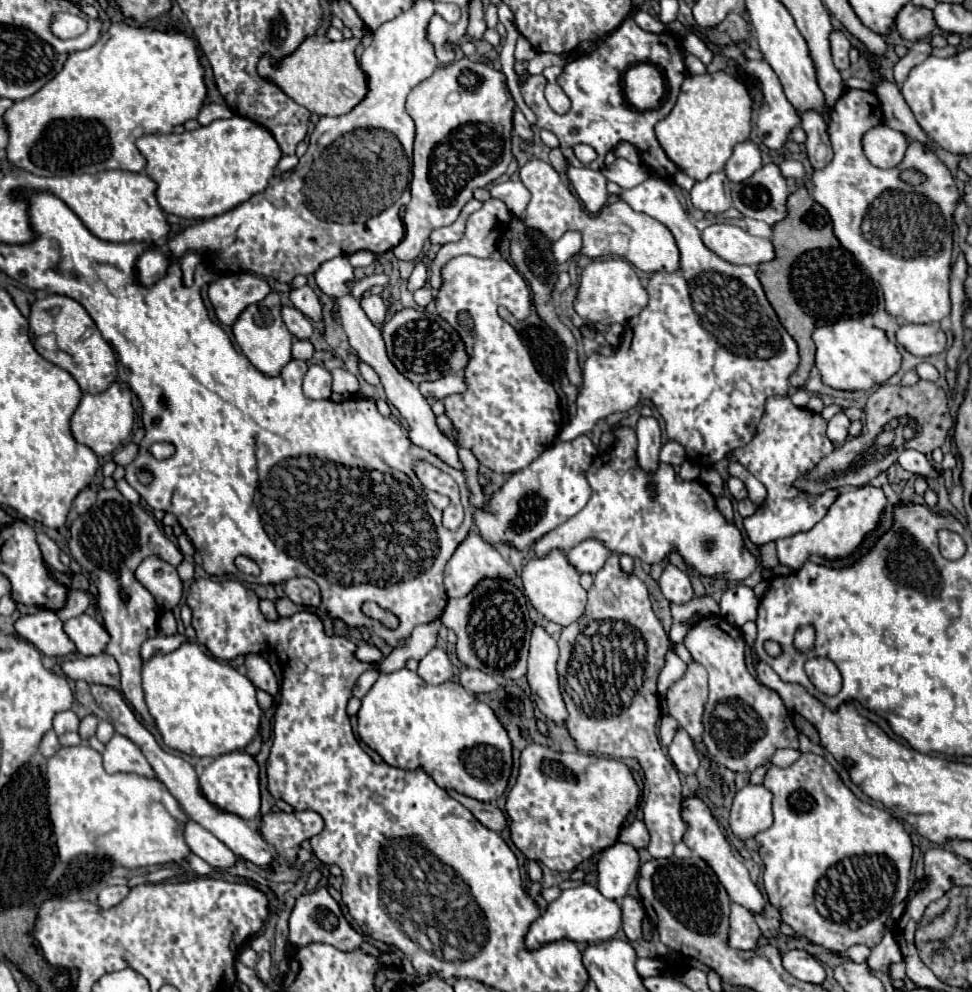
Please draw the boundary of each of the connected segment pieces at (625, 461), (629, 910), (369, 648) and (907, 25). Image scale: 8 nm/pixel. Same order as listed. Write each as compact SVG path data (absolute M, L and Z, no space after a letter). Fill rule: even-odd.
M613 425L613 435L617 439L613 451L601 453L595 457L593 465L587 471L587 481L593 489L589 503L573 517L569 517L565 523L557 525L549 533L545 533L535 545L533 551L537 557L545 557L549 551L559 549L561 553L567 553L571 547L585 539L597 539L601 541L611 553L627 553L635 559L641 559L645 563L661 563L671 547L677 547L683 559L691 569L695 569L701 575L709 577L723 577L727 581L743 581L755 571L755 557L743 549L743 535L735 525L729 525L725 517L715 507L715 497L699 483L699 481L681 481L677 479L675 471L667 463L659 463L653 473L647 473L637 463L637 437L631 427ZM705 543L711 543L707 549Z
M627 895L621 901L621 909L623 909L623 931L629 941L635 941L637 937L641 937L641 921L645 917L641 901L637 897Z
M361 641L357 645L357 649L355 649L355 659L363 661L363 663L373 663L373 661L379 661L381 659L381 651L375 645Z
M907 3L895 17L895 29L907 41L925 39L927 35L931 35L935 31L933 11Z

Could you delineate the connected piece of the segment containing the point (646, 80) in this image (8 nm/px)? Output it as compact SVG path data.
M641 63L625 73L625 95L635 109L655 109L665 97L665 79L651 63Z

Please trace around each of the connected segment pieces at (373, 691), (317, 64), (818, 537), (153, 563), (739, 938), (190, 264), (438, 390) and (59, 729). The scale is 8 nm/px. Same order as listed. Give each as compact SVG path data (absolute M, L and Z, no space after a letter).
M397 669L393 673L379 673L379 679L361 699L361 709L357 711L359 735L365 745L381 755L381 759L399 769L423 769L439 787L455 789L461 795L473 797L477 801L493 801L503 795L507 779L511 773L511 741L507 731L497 721L493 709L475 699L473 693L463 689L461 683L441 683L429 685L415 671Z
M311 35L295 53L287 57L271 57L265 53L259 59L259 75L267 81L275 81L283 93L287 93L295 103L309 109L315 115L345 115L349 113L365 95L367 95L367 79L359 69L355 59L355 47L359 39L343 39L331 41L325 35Z
M869 483L863 487L853 487L853 489L841 491L837 495L837 499L831 503L831 507L827 509L827 515L819 523L815 523L807 533L797 533L787 539L775 541L781 565L787 565L789 569L797 571L803 567L809 555L821 555L827 559L851 555L861 545L865 535L875 529L875 525L881 517L881 511L885 509L885 503L887 501L885 501L881 487L873 487Z
M147 557L135 569L135 579L155 597L161 609L173 609L183 595L177 569L159 557Z
M731 905L731 935L729 945L735 949L753 949L759 943L761 931L755 923L755 917L745 907Z
M190 253L180 260L183 283L185 286L191 286L194 281L194 272L196 266L202 262L204 256L199 253Z
M447 375L447 377L441 377L437 381L419 385L419 391L423 393L423 397L439 399L439 401L443 401L443 397L447 397L447 395L463 393L465 389L467 389L467 383L463 381L461 375Z
M61 711L53 719L53 731L57 735L63 735L67 731L77 731L79 727L79 717L73 711Z

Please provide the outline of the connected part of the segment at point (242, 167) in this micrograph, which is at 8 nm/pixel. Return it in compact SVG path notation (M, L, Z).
M239 115L213 121L207 127L181 135L143 135L135 145L147 161L145 173L157 183L155 197L159 207L165 213L185 219L223 215L247 201L247 197L261 193L283 155L277 141L263 125Z

